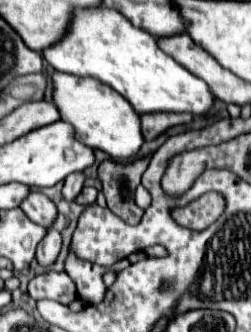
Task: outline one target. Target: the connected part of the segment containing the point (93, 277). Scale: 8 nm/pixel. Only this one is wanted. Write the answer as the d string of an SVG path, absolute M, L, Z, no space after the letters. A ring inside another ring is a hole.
M71 255L65 261L67 275L75 281L77 293L85 303L99 303L105 295L105 285L101 275L107 271L103 267L95 267L95 263L83 263L81 259L71 259Z

